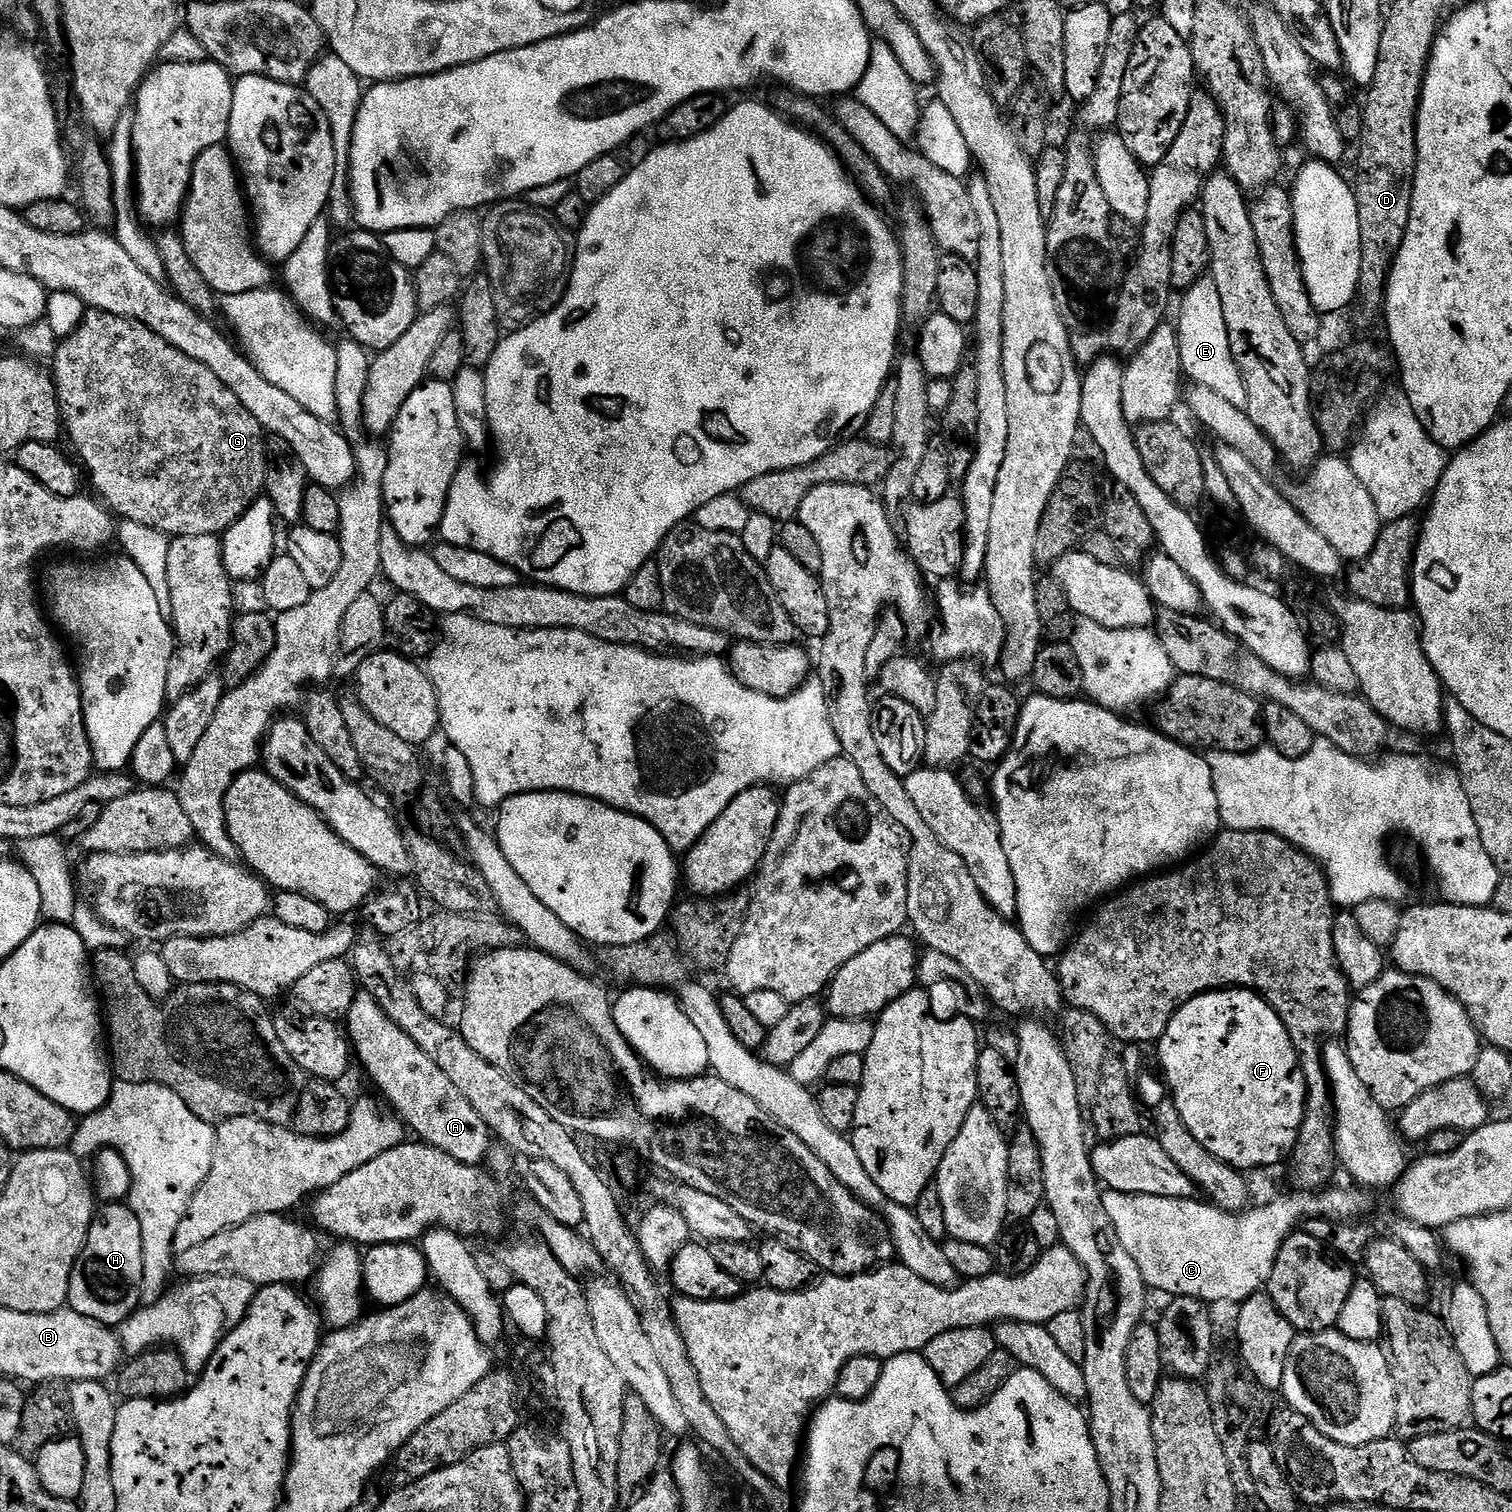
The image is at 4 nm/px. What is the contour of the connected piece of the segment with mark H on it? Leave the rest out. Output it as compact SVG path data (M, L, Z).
M127 1203L105 1204L92 1219L82 1254L70 1274L67 1307L105 1326L118 1326L141 1307L142 1226Z

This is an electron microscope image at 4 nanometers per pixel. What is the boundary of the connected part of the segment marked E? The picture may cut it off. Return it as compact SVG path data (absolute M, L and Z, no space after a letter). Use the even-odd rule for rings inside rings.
M1211 278L1199 280L1184 293L1184 305L1180 308L1180 367L1192 384L1201 384L1226 398L1230 406L1247 409L1246 382L1238 370L1230 350L1230 338L1226 334L1226 318L1222 314L1222 298L1218 298L1218 286Z

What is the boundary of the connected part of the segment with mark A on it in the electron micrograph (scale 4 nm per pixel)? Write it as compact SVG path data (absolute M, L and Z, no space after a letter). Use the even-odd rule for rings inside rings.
M357 995L346 1017L346 1035L358 1064L364 1067L365 1074L392 1103L391 1111L411 1131L413 1128L423 1143L450 1154L450 1158L458 1158L458 1162L463 1164L480 1166L485 1163L494 1137L486 1122L482 1122L478 1110L462 1098L454 1082L442 1074L442 1069L430 1059L430 1054L426 1054L426 1050L422 1050L406 1030L394 1026L394 1022L386 1018L382 1006L378 1006L373 996Z

